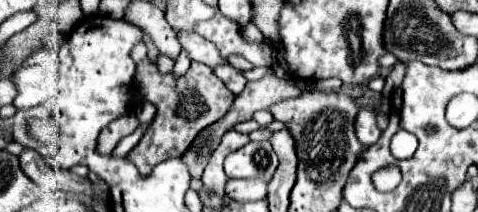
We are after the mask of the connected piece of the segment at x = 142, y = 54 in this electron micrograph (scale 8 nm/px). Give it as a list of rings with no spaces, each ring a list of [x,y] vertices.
[[[143,41],[135,45],[131,57],[137,61],[137,83],[141,83],[143,97],[157,105],[157,115],[153,125],[147,129],[139,145],[133,147],[127,155],[137,165],[139,173],[147,175],[155,165],[173,157],[181,157],[199,131],[219,121],[231,109],[235,95],[225,87],[225,83],[219,77],[213,75],[213,71],[207,65],[197,61],[191,61],[189,71],[179,79],[175,79],[171,73],[161,75],[157,71],[157,65],[149,63],[147,45]]]

